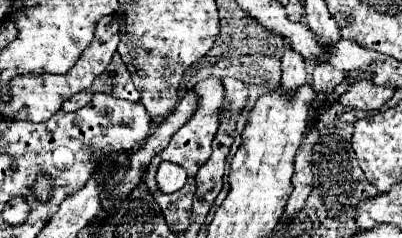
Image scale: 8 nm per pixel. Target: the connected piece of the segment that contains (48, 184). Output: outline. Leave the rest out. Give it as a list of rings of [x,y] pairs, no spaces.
[[[46,173],[38,175],[34,185],[32,185],[32,193],[36,195],[38,201],[48,201],[50,195],[52,195],[52,179],[50,179],[50,175],[46,175]]]

